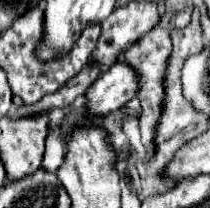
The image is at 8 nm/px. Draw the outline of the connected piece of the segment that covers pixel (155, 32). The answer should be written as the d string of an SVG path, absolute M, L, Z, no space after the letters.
M158 26L152 28L140 44L132 44L124 56L128 60L128 64L134 68L134 72L138 72L138 80L140 80L140 86L138 86L138 98L140 98L140 134L142 134L142 142L148 150L148 154L154 152L154 134L156 134L156 124L158 124L158 116L162 112L160 104L162 104L162 98L164 98L164 86L162 86L162 80L164 80L164 72L166 72L166 62L168 62L168 56L170 56L170 30L160 30Z

